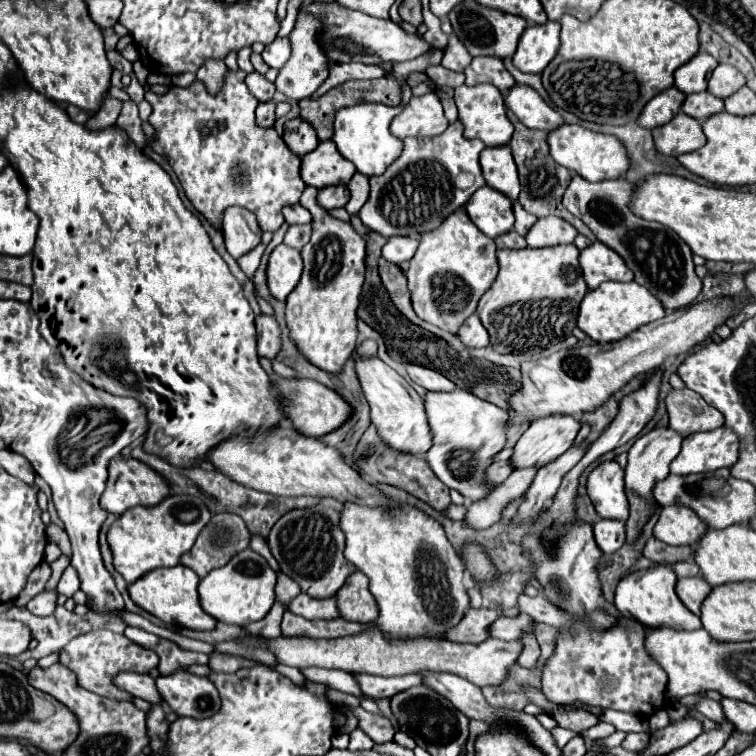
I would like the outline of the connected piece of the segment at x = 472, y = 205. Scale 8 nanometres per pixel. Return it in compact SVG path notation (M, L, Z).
M488 186L478 188L470 196L470 200L466 204L466 212L468 212L470 220L488 238L496 238L514 228L512 200L508 196L502 196L494 188L488 188Z

